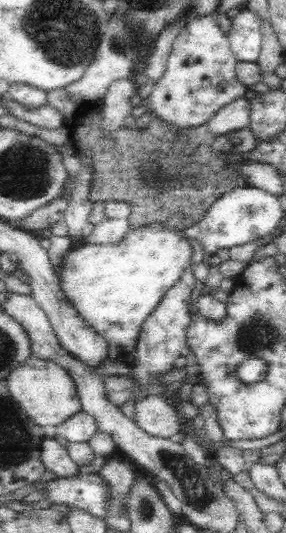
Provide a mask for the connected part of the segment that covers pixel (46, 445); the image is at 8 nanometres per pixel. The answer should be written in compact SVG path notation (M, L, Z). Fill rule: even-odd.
M44 436L39 444L40 458L46 470L58 477L74 477L79 475L78 465L70 458L66 447L62 447L54 436Z

